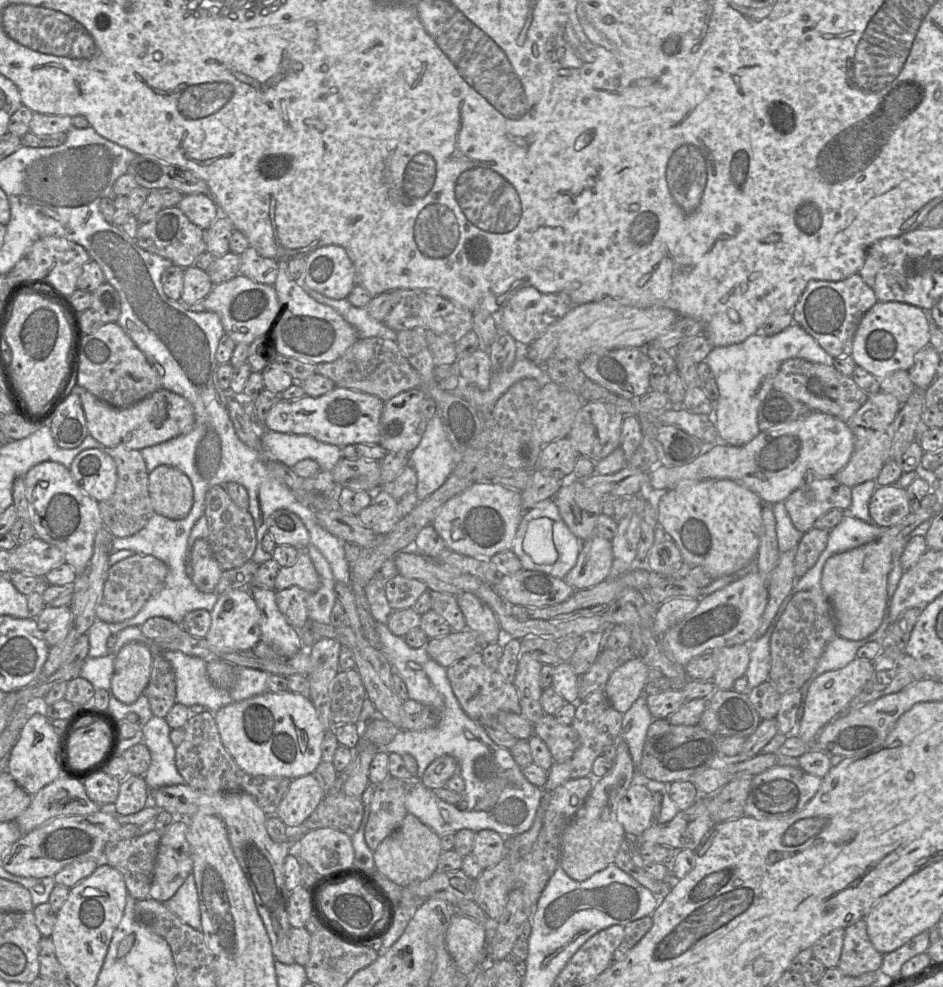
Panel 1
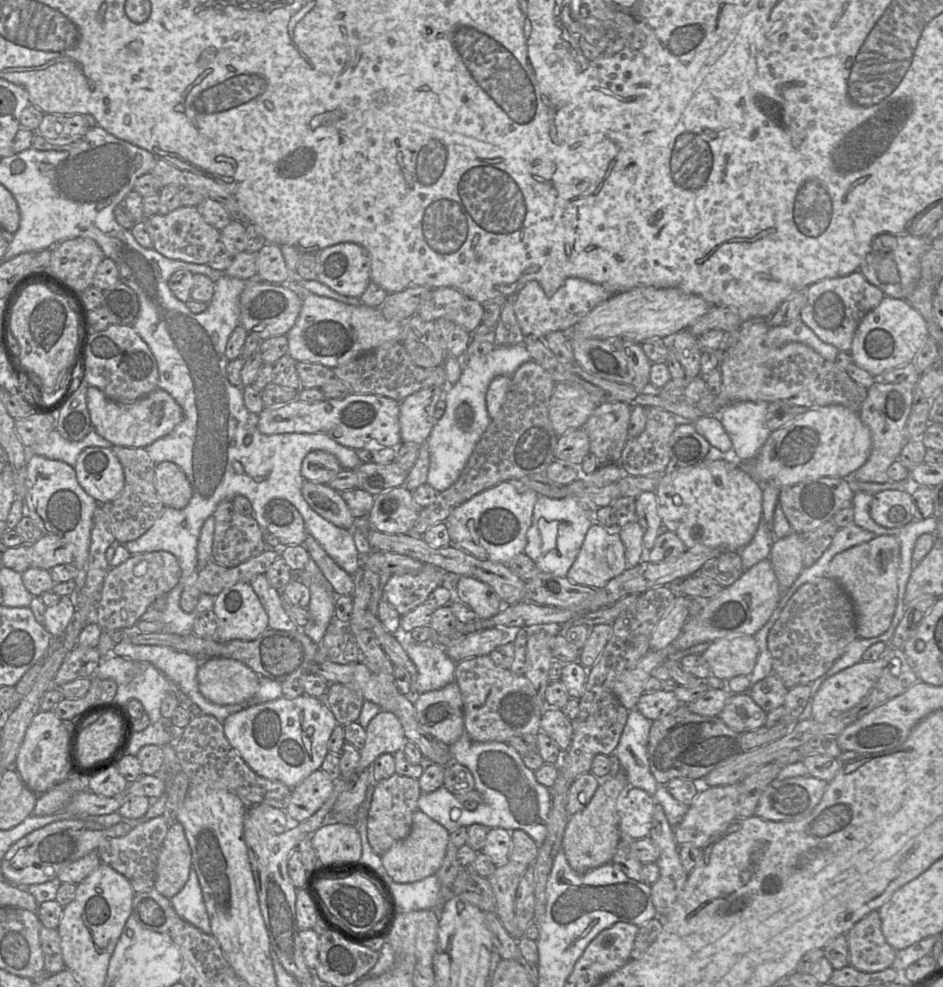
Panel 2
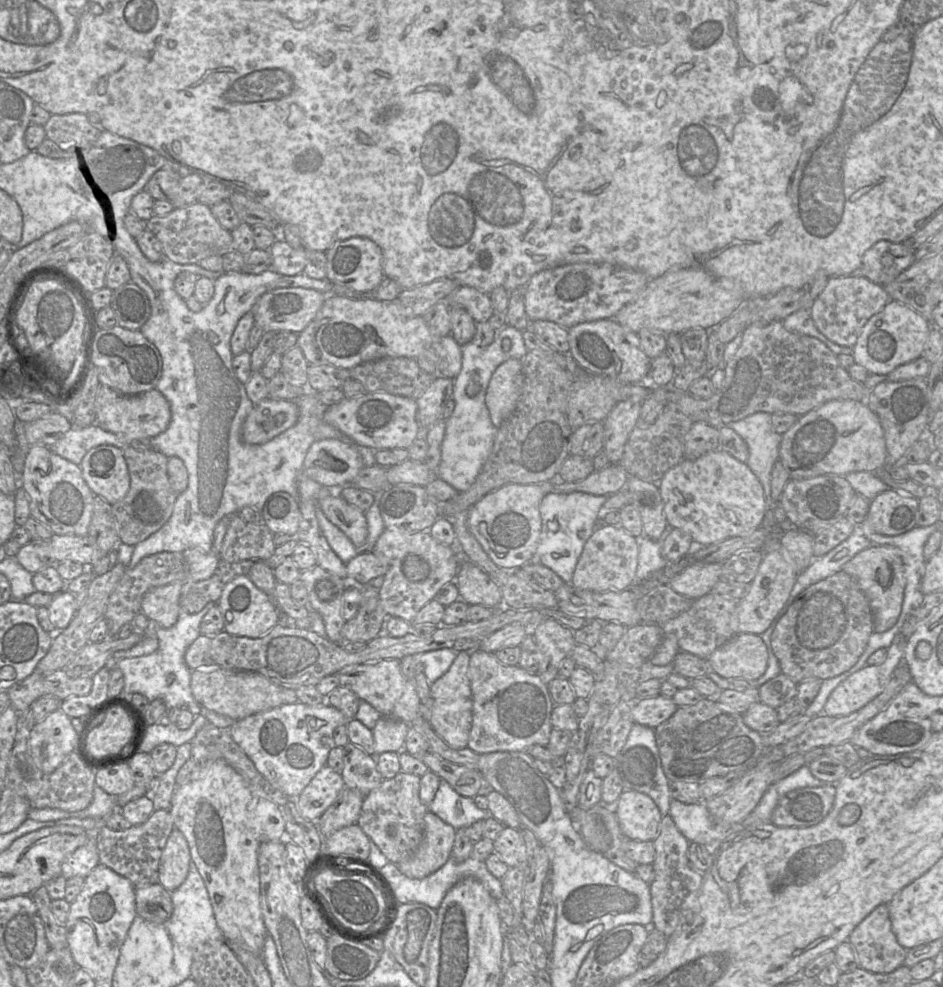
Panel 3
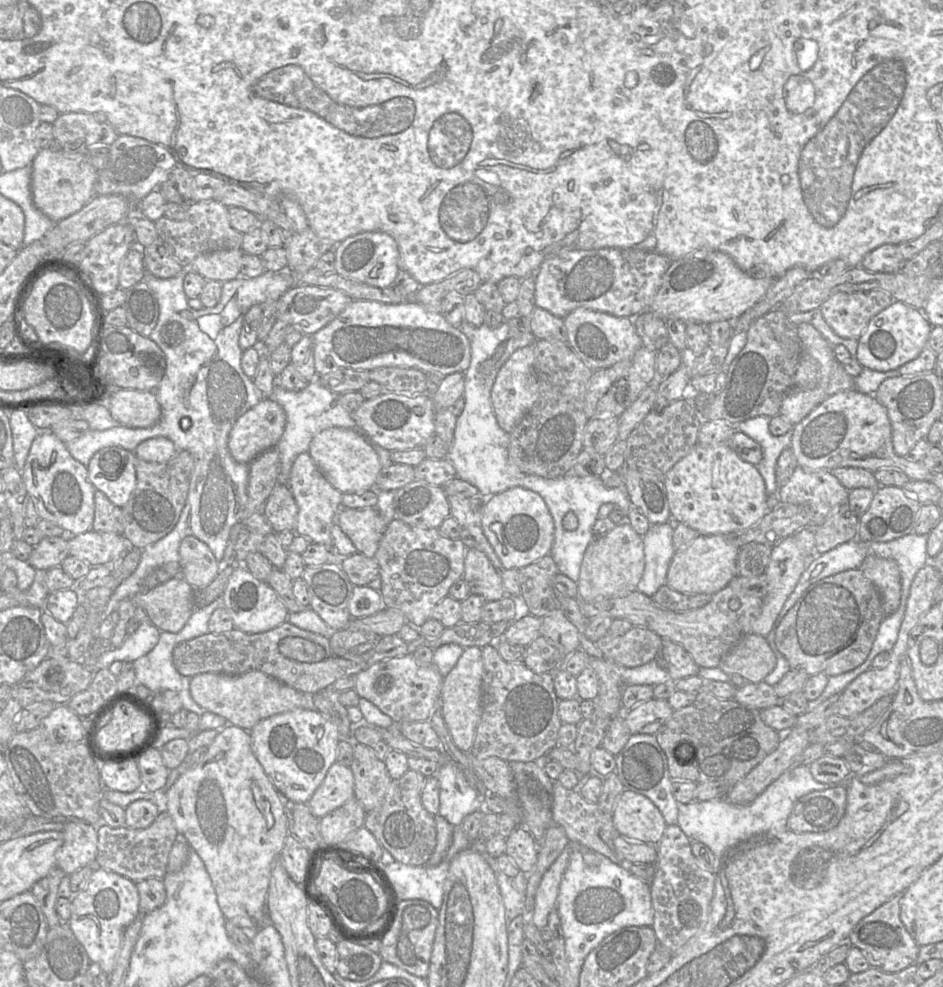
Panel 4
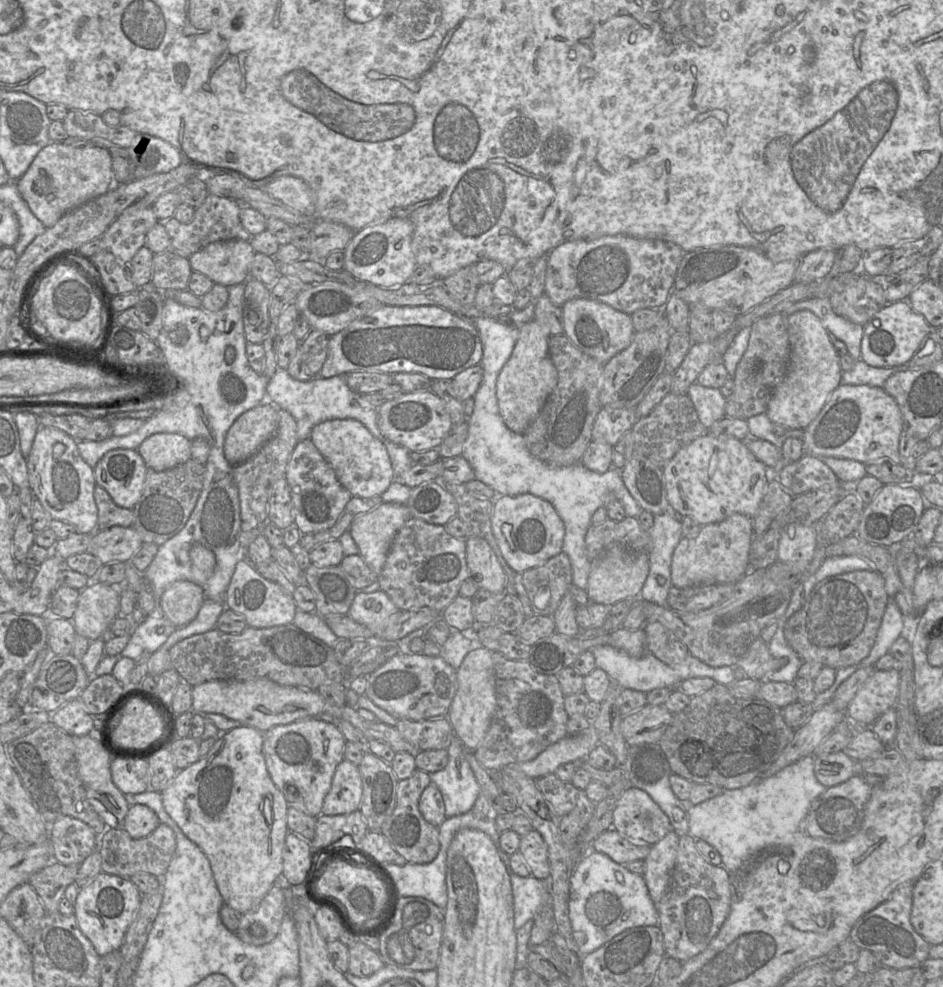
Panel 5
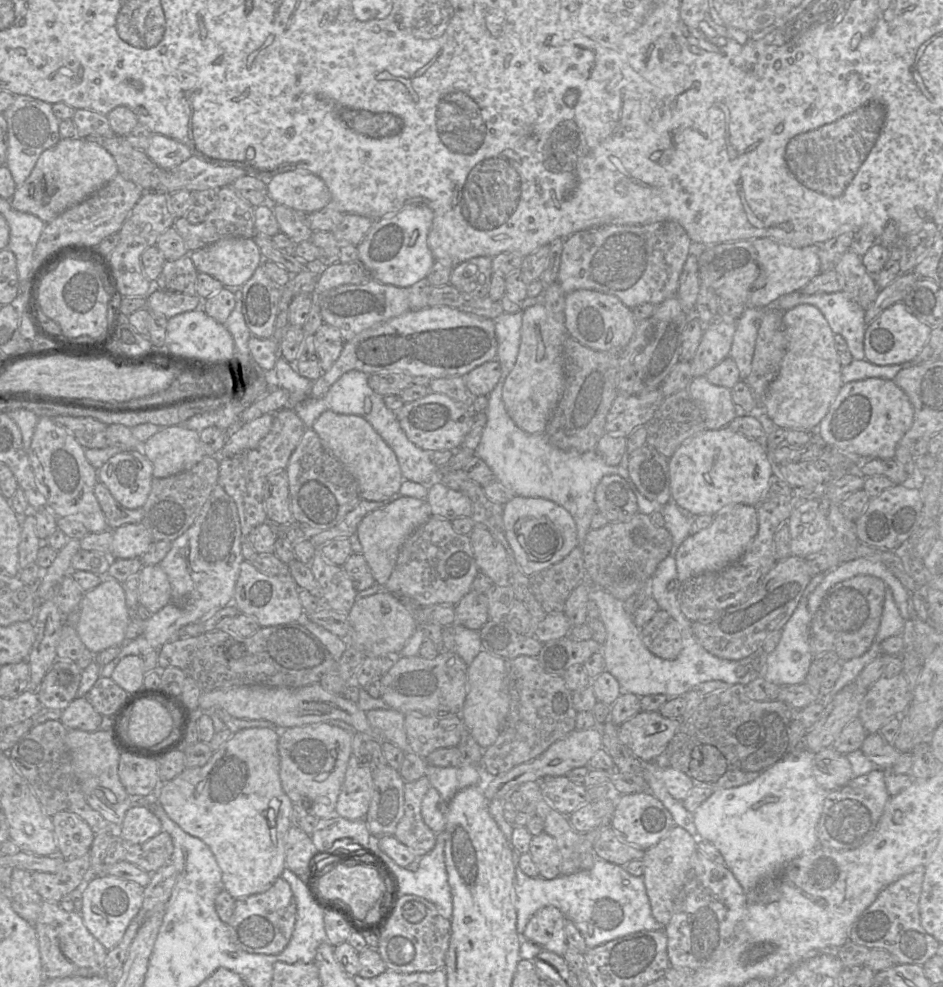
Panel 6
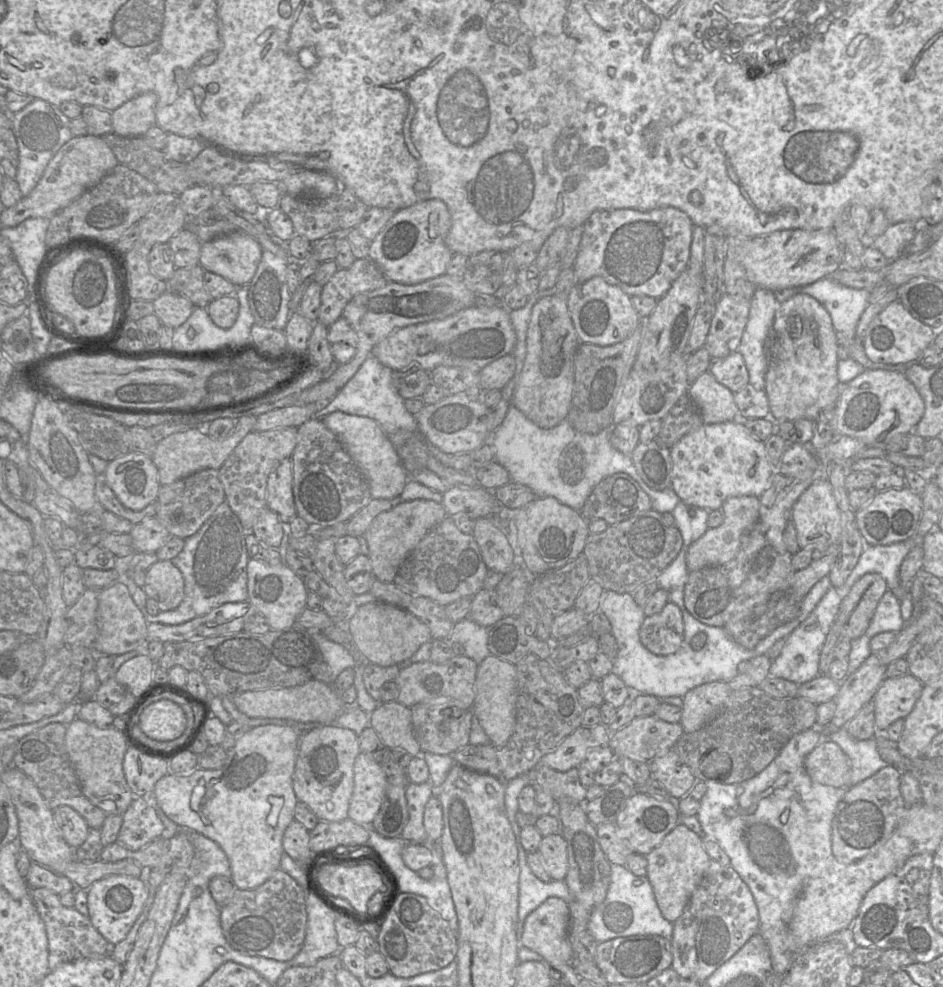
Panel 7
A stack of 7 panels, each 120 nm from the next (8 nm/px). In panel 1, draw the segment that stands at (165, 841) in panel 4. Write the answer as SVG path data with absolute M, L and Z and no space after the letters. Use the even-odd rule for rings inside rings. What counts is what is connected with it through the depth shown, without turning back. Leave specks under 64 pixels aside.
M156 830L120 839L104 860L124 878L128 894L136 900L149 897L158 846L162 836Z

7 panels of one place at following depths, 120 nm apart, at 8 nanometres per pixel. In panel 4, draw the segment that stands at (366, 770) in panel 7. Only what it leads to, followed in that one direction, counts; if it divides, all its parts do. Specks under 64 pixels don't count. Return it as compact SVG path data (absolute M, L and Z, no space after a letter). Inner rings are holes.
M335 762L307 805L318 819L354 797L354 776L350 767Z

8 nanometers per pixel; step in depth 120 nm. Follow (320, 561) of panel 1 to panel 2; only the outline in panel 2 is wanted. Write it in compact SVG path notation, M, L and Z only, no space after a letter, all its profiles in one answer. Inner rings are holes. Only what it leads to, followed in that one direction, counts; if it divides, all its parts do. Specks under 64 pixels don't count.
M311 558L305 570L295 574L301 581L305 581L311 594L310 603L307 607L311 620L300 629L316 644L321 644L327 627L334 617L336 594L320 568Z

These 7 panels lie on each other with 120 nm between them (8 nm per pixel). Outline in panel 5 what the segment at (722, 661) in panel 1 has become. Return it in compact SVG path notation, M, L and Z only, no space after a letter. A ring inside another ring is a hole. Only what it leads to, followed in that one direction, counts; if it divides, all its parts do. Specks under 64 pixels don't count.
M759 637L751 643L736 665L740 666L748 677L761 680L767 673L777 671L787 663L786 657L773 657L769 652L768 644Z

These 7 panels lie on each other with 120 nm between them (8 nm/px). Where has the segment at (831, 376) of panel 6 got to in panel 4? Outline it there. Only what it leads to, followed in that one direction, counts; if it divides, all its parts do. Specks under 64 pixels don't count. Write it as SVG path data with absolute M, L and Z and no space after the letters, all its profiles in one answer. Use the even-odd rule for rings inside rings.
M809 323L797 325L801 341L801 355L798 369L794 377L794 390L782 401L779 415L783 416L793 426L801 422L814 408L821 404L827 396L833 362L836 360L834 349L823 336Z

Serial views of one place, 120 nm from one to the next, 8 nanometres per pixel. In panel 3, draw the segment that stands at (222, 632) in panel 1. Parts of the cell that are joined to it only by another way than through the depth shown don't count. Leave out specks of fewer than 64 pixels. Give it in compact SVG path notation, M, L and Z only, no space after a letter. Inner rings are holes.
M245 575L238 576L225 585L217 605L224 618L224 631L235 636L262 637L281 620L281 611L273 599Z

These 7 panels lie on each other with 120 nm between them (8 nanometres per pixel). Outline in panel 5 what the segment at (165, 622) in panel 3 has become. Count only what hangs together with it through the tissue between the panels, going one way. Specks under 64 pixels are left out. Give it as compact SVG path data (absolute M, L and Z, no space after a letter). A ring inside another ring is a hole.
M179 580L169 585L160 597L160 606L165 617L177 628L191 623L205 600L201 586Z

